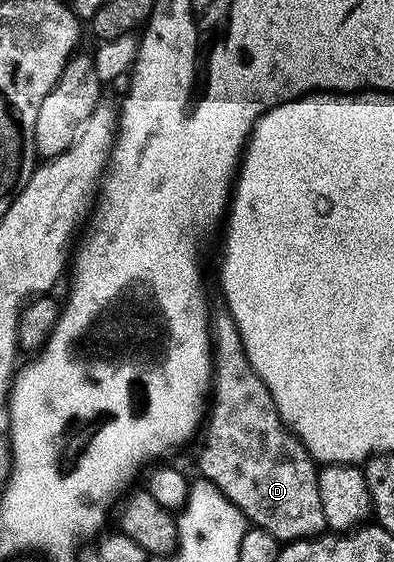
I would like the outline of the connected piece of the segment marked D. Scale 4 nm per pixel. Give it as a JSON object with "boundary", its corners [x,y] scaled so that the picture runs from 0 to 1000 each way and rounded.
{"boundary":[[[586,560],[546,566],[533,733],[513,770],[518,786],[497,827],[536,868],[563,874],[647,940],[685,945],[713,966],[810,956],[827,941],[807,883],[807,827],[711,747],[695,710],[655,674],[619,630],[604,582]]]}

